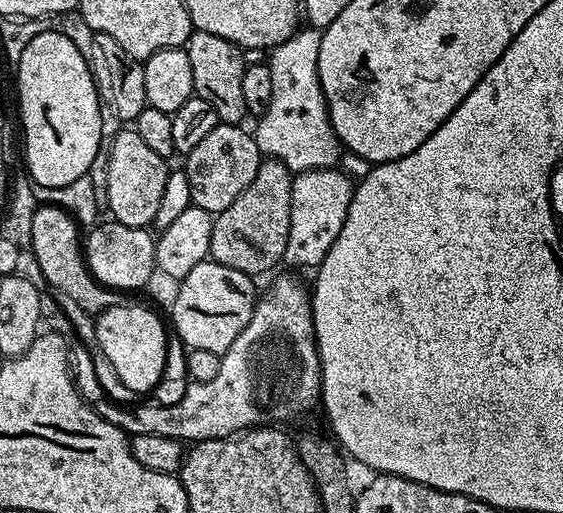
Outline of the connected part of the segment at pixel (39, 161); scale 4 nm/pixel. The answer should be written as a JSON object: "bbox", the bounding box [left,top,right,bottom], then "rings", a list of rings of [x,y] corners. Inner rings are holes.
{"bbox":[16,29,101,187],"rings":[[[51,29],[40,33],[40,37],[35,37],[33,41],[28,41],[28,49],[24,49],[24,57],[20,57],[20,65],[16,68],[18,75],[18,107],[22,110],[22,131],[26,134],[26,167],[30,170],[33,181],[40,187],[63,187],[72,185],[80,177],[89,175],[90,167],[93,165],[93,159],[98,153],[98,146],[101,143],[101,115],[100,100],[98,97],[98,88],[94,86],[94,74],[90,71],[90,64],[87,56],[69,39],[66,35],[61,35],[57,29]]]}

